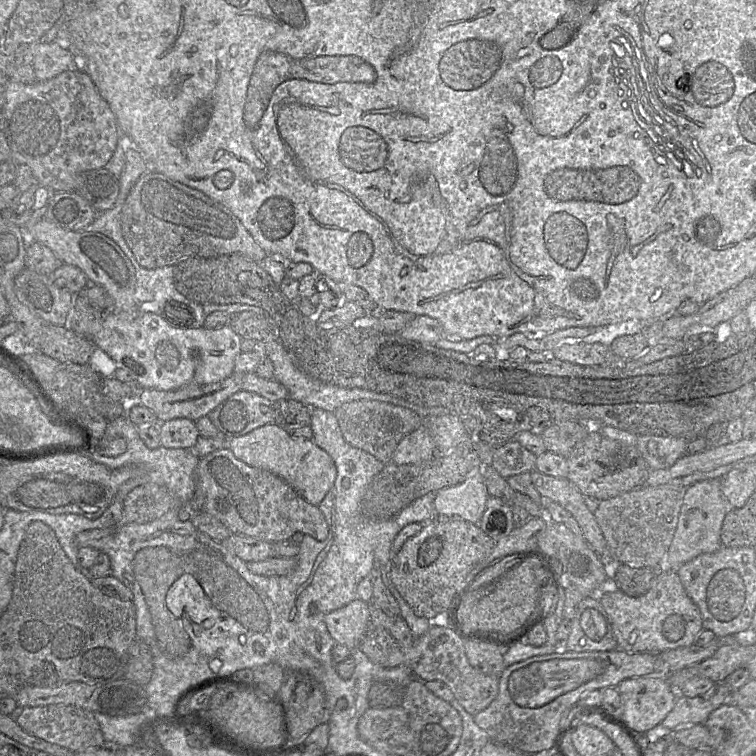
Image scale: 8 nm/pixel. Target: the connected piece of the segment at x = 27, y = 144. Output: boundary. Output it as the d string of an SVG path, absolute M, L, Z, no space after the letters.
M68 70L56 77L32 84L10 81L5 91L4 109L8 121L6 136L11 149L10 160L31 168L40 184L56 192L77 192L80 175L103 168L118 144L118 121L108 102L101 96L92 78L85 71Z

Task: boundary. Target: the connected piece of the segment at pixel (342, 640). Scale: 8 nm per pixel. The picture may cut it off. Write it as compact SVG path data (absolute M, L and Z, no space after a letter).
M357 598L345 606L330 612L326 617L326 625L331 636L337 644L343 644L350 650L359 647L359 644L367 630L370 620L370 603Z

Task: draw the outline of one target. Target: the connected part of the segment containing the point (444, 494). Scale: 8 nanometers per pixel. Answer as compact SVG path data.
M482 468L470 473L462 483L437 491L434 505L438 517L462 519L478 525L489 496Z

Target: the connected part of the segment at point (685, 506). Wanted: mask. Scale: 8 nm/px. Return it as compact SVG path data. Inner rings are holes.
M720 479L699 481L685 488L678 525L665 557L665 566L677 569L701 554L714 553L721 549L721 528L731 509L733 508L722 493Z

